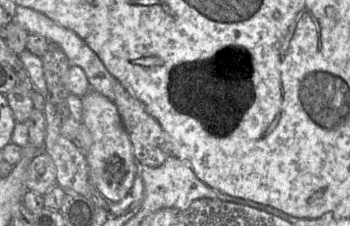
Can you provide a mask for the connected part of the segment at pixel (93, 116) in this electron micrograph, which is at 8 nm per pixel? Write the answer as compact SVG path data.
M89 90L82 96L82 103L82 121L92 134L92 145L86 155L91 182L104 197L116 203L128 194L139 173L139 163L133 154L133 145L111 99Z

